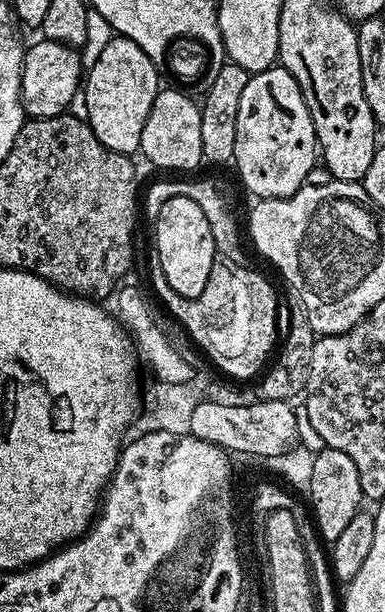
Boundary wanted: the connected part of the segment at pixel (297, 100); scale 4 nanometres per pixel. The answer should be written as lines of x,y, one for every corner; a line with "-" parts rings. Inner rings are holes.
274,66
254,72
249,77
243,95
239,98
239,118
235,118
235,154
233,164
241,175
241,184
257,200
274,200
295,194
310,179
313,163
318,163
319,149
311,110
299,90
299,82
287,69

